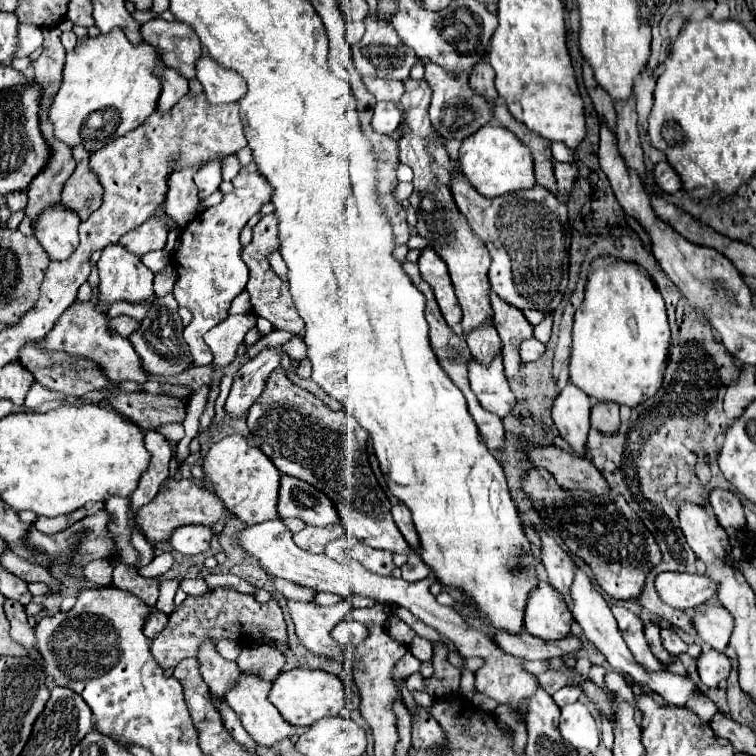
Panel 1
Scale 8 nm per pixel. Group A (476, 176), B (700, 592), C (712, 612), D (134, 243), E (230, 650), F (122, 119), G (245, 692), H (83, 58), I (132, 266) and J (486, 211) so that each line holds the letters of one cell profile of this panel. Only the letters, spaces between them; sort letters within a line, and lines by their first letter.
A
B
C
D
E
F H
G
I
J

